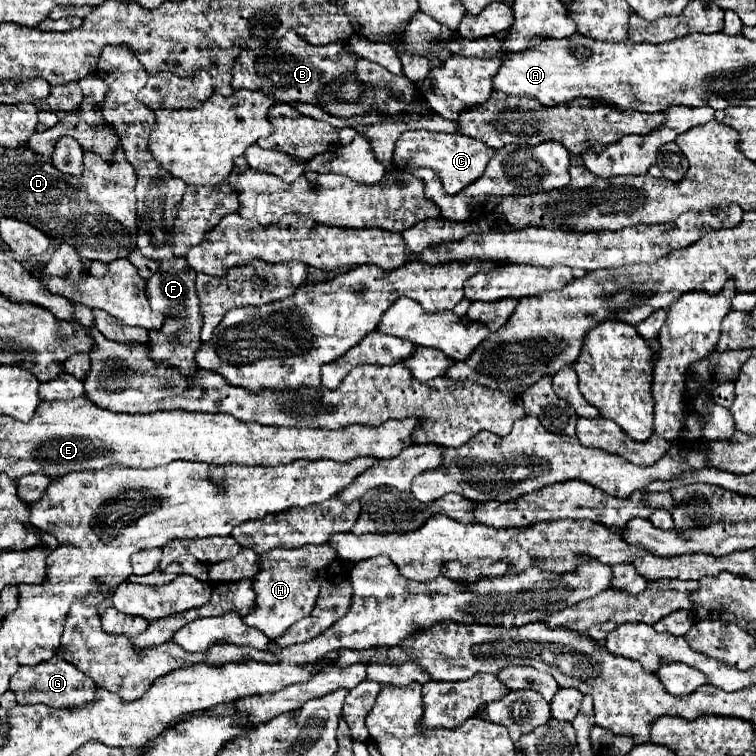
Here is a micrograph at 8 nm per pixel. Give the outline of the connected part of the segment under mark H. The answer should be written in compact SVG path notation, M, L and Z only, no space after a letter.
M328 544L322 546L308 546L308 548L294 548L284 550L276 548L272 552L266 552L264 556L258 556L260 570L254 576L256 580L256 604L254 610L244 616L244 622L248 626L254 626L262 630L270 640L276 640L276 636L282 636L288 626L308 616L316 604L316 598L320 594L320 584L324 576L328 574L328 568L332 562L336 562L336 552L328 548Z

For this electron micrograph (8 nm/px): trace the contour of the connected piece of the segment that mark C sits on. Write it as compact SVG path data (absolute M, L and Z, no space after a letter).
M408 130L398 138L392 162L396 164L398 170L406 170L406 172L418 166L430 166L440 174L444 190L448 194L456 194L484 174L488 160L492 156L494 156L492 148L486 148L480 140L474 140L460 132L444 134L444 132L428 132L428 130Z

